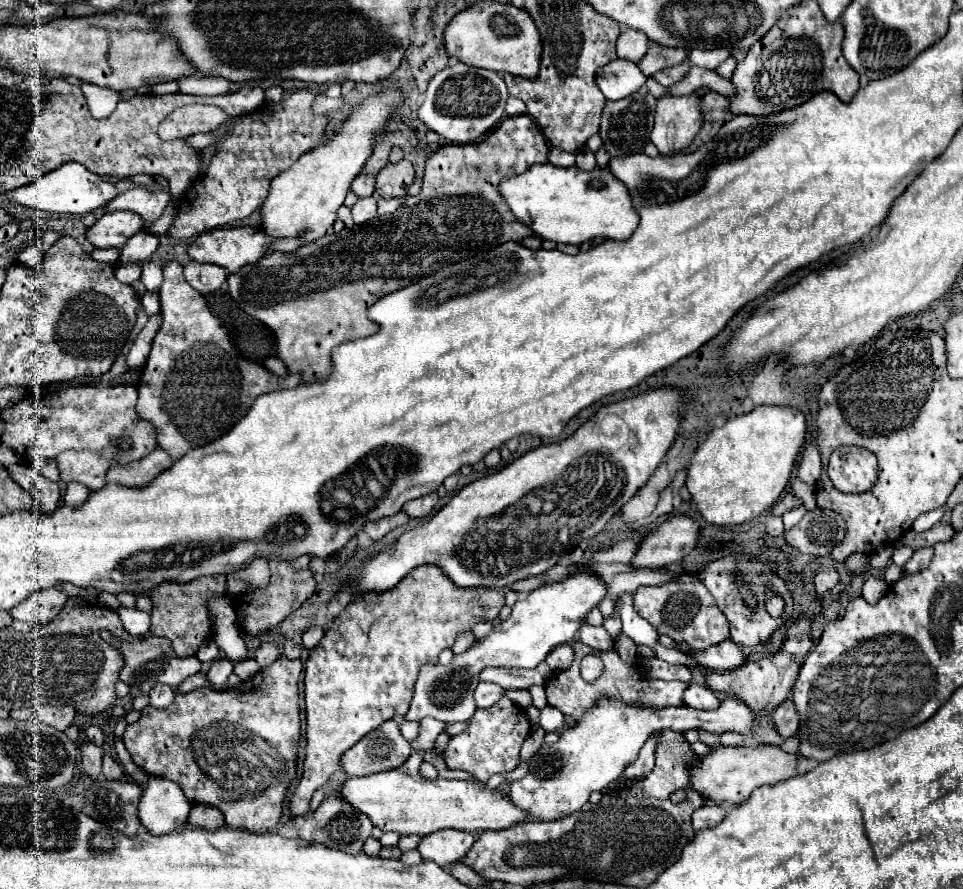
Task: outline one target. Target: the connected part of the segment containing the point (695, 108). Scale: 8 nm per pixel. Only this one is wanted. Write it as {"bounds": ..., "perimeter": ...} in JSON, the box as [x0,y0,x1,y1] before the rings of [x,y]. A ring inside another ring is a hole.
{"bounds":[652,94,704,154],"perimeter":[[[690,94],[690,96],[662,96],[658,98],[656,104],[656,116],[654,116],[654,130],[652,130],[652,144],[660,150],[660,154],[672,154],[672,152],[680,152],[684,148],[688,148],[696,134],[700,132],[702,124],[704,124],[704,114],[702,114],[702,98],[698,94]]]}

